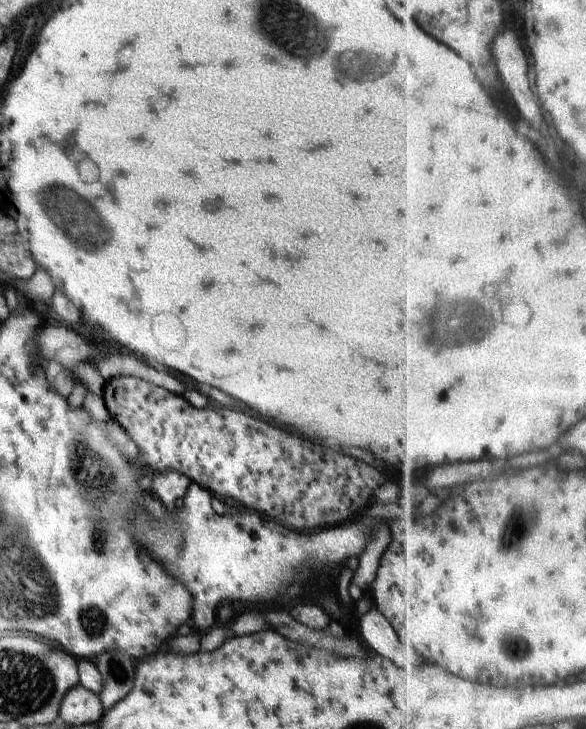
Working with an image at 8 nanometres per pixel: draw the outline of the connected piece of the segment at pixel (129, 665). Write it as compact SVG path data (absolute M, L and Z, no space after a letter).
M120 650L96 654L93 661L103 678L104 690L100 691L99 698L106 713L130 694L135 681L136 661Z

